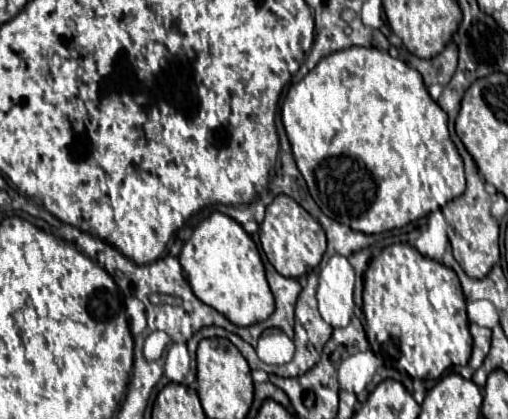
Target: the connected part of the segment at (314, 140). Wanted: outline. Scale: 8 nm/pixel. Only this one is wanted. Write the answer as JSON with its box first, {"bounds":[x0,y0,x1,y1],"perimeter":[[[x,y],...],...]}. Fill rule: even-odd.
{"bounds":[282,47,466,235],"perimeter":[[[350,47],[346,51],[336,51],[334,55],[328,55],[302,81],[290,85],[286,101],[282,105],[282,121],[284,121],[286,133],[288,133],[294,157],[296,157],[296,165],[302,173],[302,177],[306,179],[306,185],[308,185],[312,199],[330,219],[344,223],[344,225],[352,227],[354,231],[370,235],[370,233],[382,233],[382,231],[390,231],[396,227],[404,227],[408,223],[444,207],[454,197],[460,197],[466,189],[464,165],[462,165],[462,159],[460,159],[460,155],[450,139],[450,133],[448,133],[448,115],[428,95],[424,81],[422,81],[422,75],[418,75],[418,71],[408,67],[404,61],[390,57],[388,51],[368,49],[368,47]]]}

